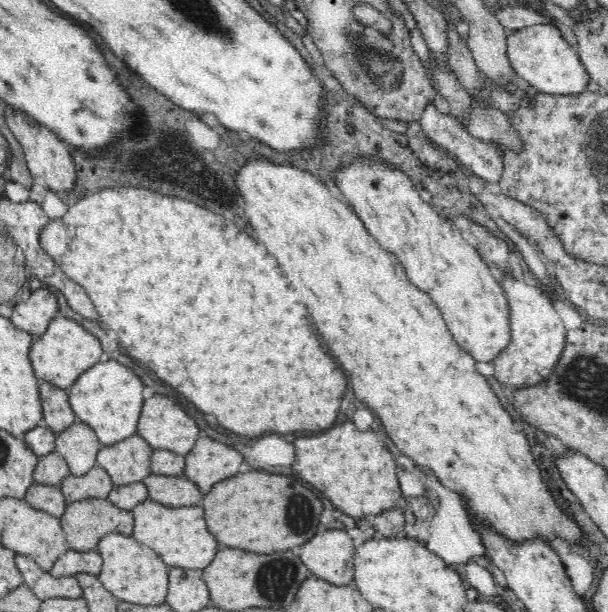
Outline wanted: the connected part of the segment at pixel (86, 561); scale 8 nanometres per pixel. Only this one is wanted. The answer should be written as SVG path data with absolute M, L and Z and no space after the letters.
M69 549L68 552L64 552L62 556L57 557L49 572L55 577L73 576L78 572L97 575L100 573L102 564L103 560L98 550L78 552Z

